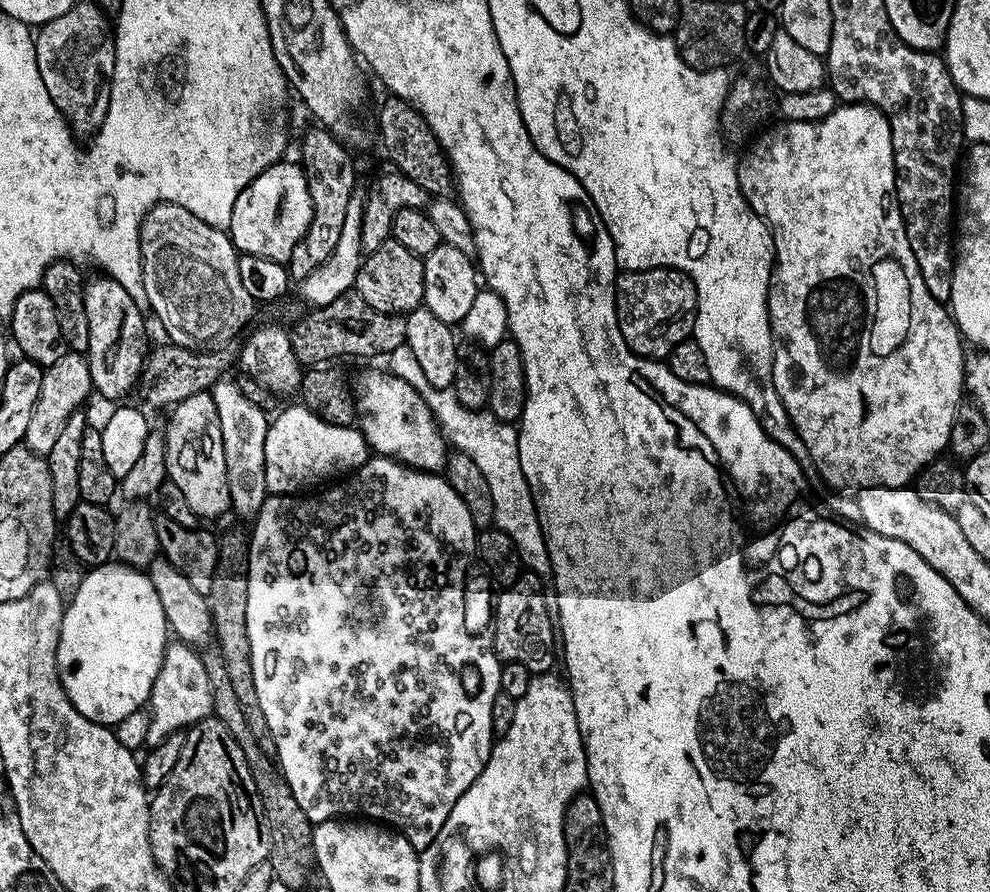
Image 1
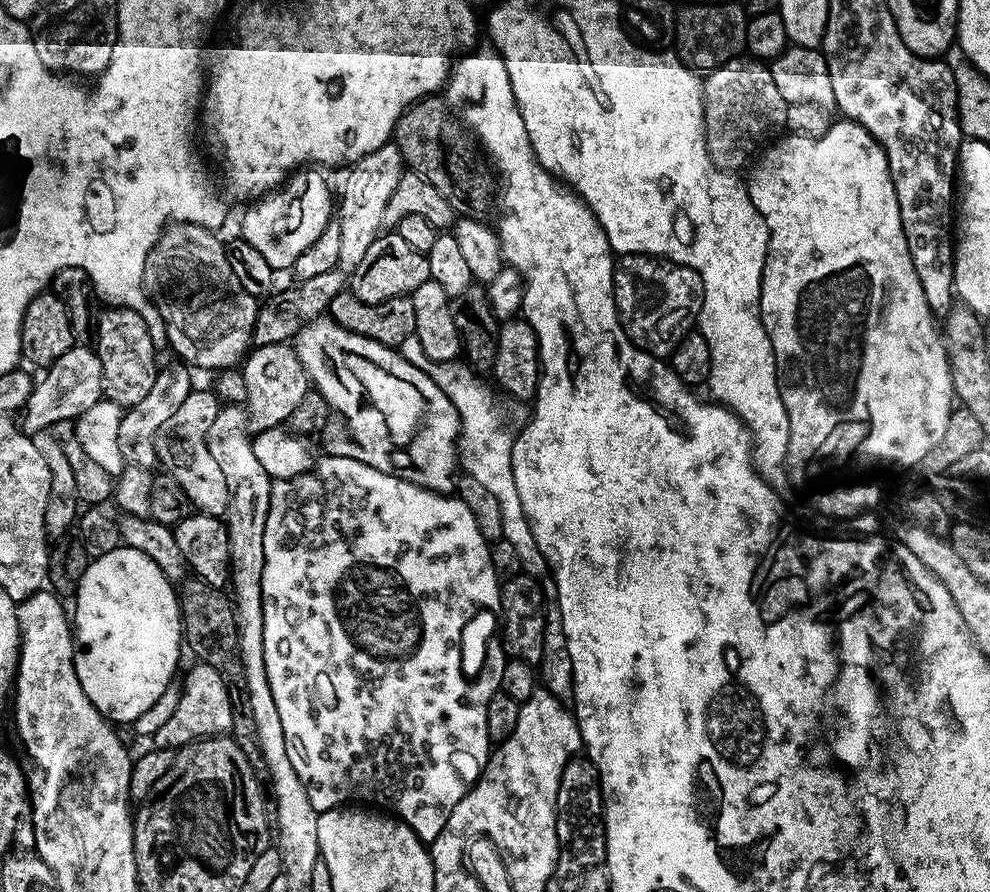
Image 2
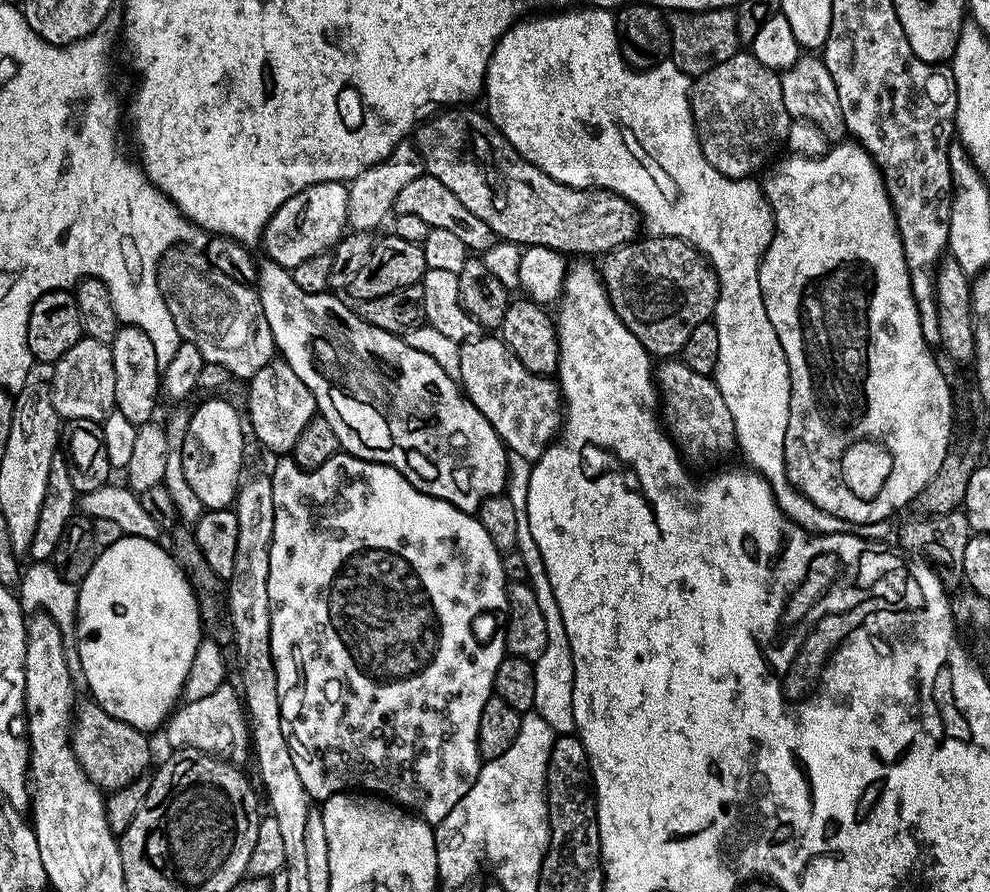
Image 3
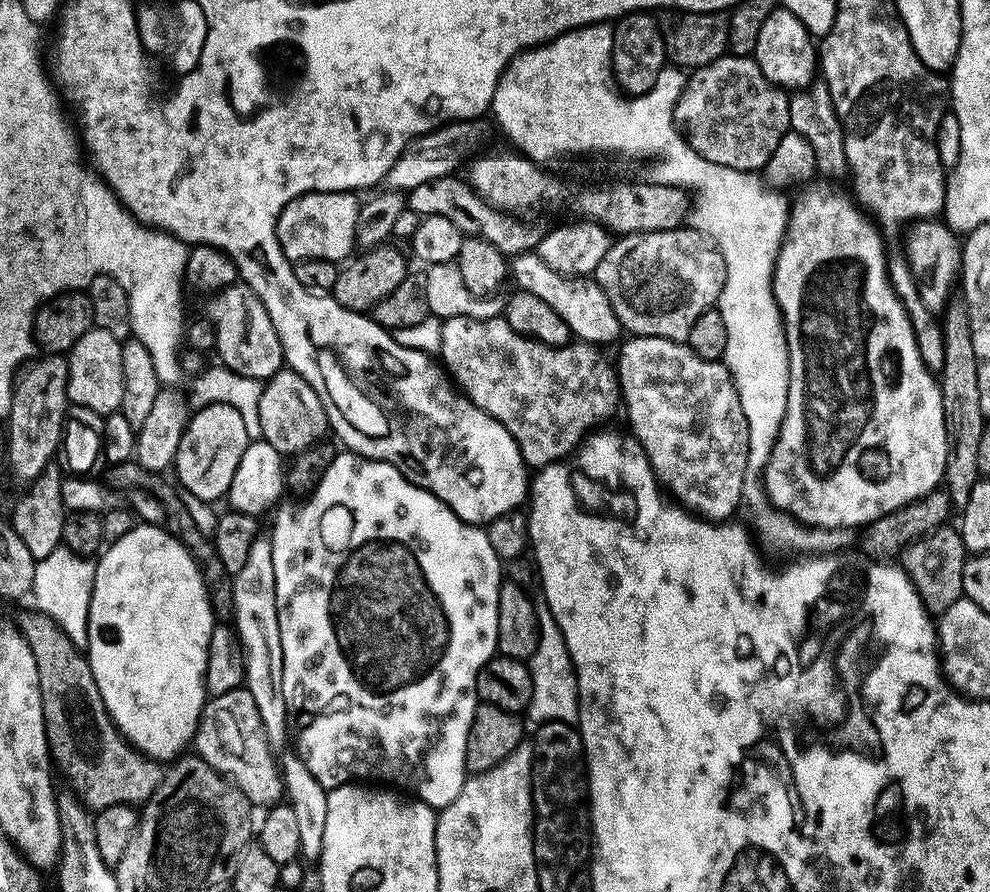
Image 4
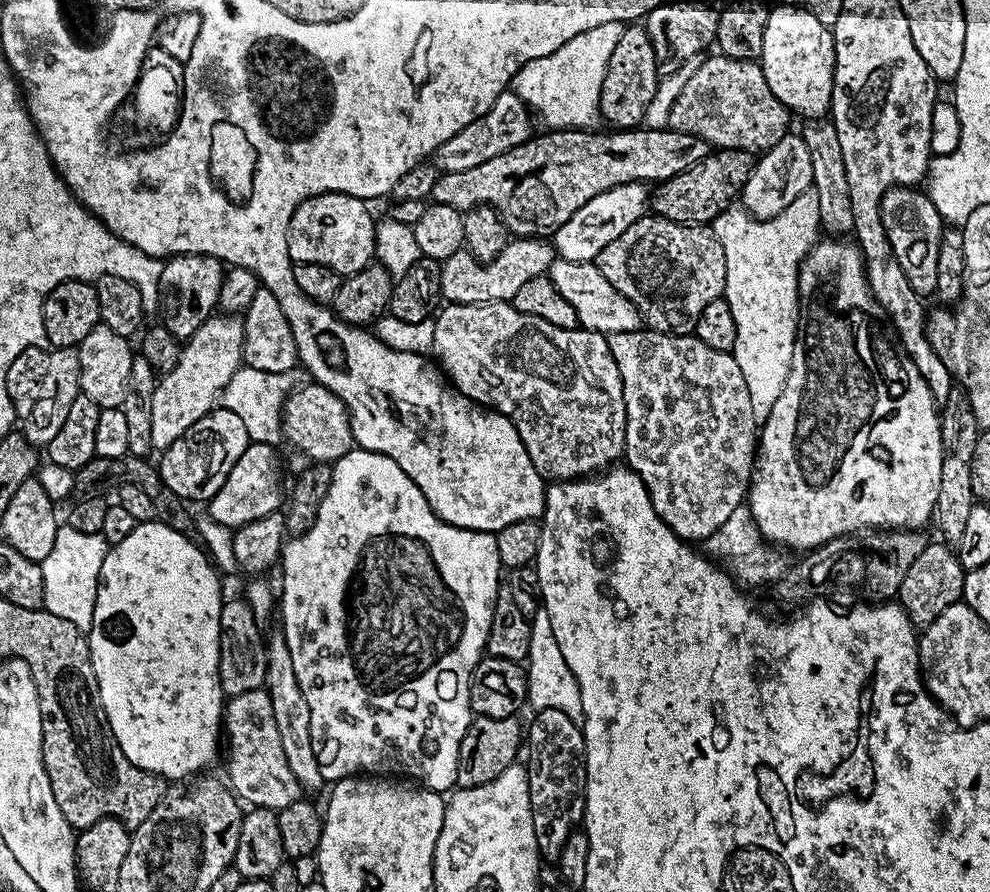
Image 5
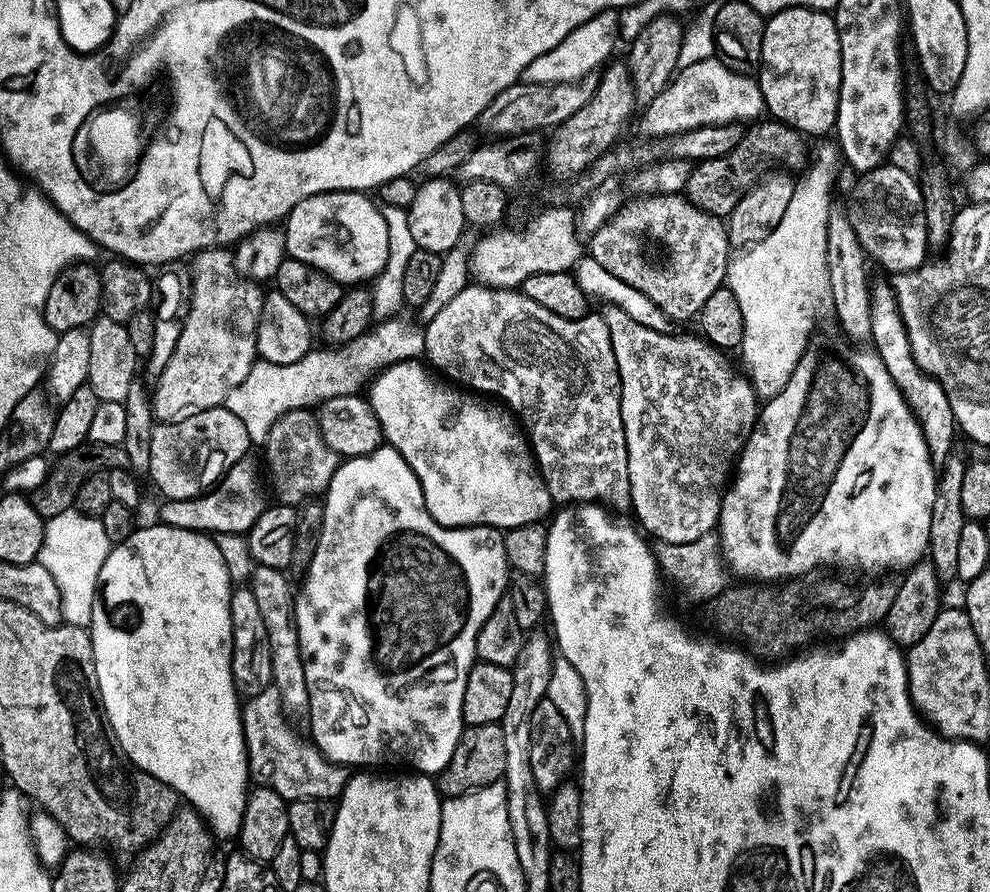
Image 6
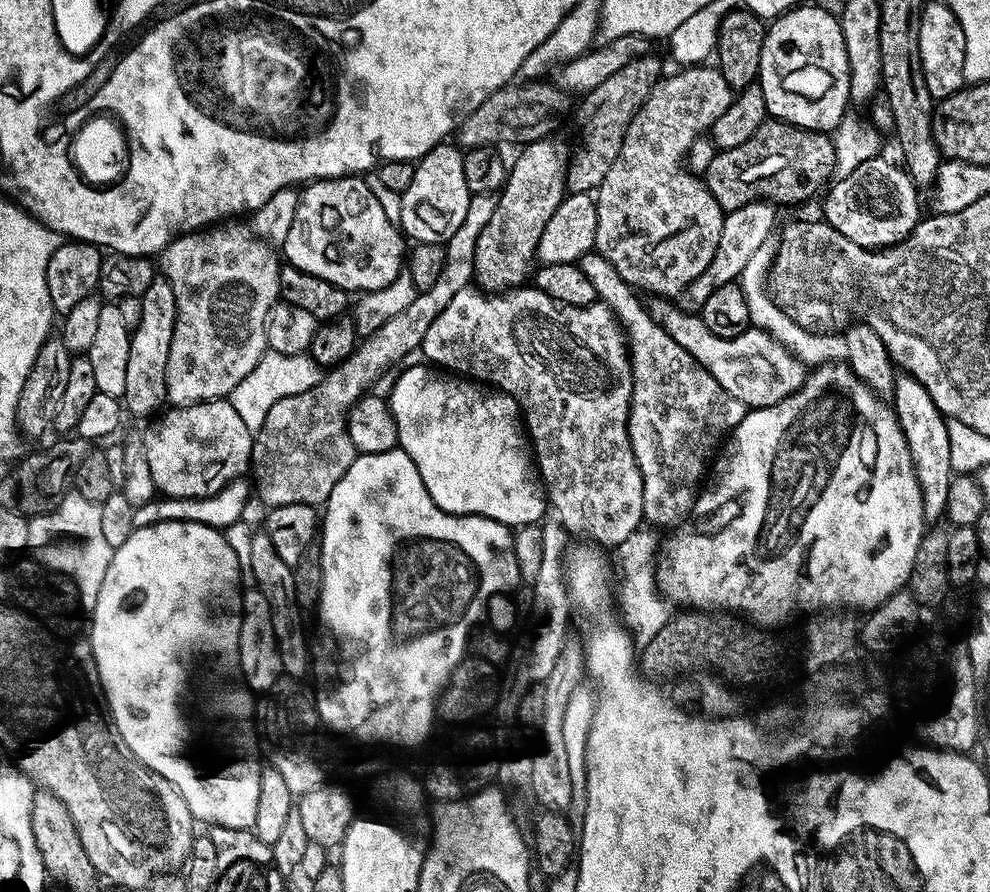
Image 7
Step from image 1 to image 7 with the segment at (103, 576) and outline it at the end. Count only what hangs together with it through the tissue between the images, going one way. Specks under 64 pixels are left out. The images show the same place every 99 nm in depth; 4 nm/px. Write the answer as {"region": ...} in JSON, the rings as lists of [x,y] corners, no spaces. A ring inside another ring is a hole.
{"region":[[[160,521],[154,525],[142,526],[134,529],[130,538],[126,538],[122,546],[114,549],[110,566],[106,566],[106,579],[98,590],[98,602],[94,602],[90,610],[90,616],[92,616],[90,643],[98,666],[100,681],[104,687],[104,696],[108,700],[108,708],[112,711],[112,717],[118,726],[118,734],[122,734],[122,742],[126,742],[126,746],[130,746],[130,750],[134,750],[136,757],[146,766],[150,766],[150,770],[162,774],[166,782],[175,786],[178,794],[182,794],[186,806],[191,810],[193,821],[205,820],[208,826],[217,828],[251,830],[258,811],[258,782],[262,764],[261,761],[256,761],[258,736],[254,731],[254,700],[245,688],[240,674],[241,595],[238,558],[235,557],[235,552],[230,548],[225,533],[221,529],[194,521]]]}

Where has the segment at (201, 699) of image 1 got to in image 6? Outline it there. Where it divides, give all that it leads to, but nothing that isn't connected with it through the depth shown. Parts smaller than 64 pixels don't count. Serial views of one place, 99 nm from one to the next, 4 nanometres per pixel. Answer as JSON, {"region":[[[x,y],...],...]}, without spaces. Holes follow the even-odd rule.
{"region":[[[275,686],[262,690],[262,694],[254,694],[247,697],[242,704],[242,715],[244,718],[244,741],[248,747],[248,775],[257,785],[272,788],[282,798],[289,802],[302,800],[330,800],[335,801],[342,793],[350,775],[347,767],[339,764],[331,764],[321,754],[316,745],[307,739],[299,740],[292,733],[288,725],[289,717],[284,711],[284,703]]]}

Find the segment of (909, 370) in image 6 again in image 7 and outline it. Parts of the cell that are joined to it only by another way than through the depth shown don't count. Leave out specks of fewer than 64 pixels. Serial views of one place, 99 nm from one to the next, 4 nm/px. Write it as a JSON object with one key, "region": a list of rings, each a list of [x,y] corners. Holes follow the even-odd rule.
{"region":[[[907,374],[896,377],[896,386],[892,396],[896,418],[900,429],[910,446],[910,456],[914,462],[914,470],[918,478],[918,486],[922,490],[922,506],[924,519],[928,522],[940,522],[945,519],[946,497],[950,495],[950,482],[954,475],[950,464],[950,439],[947,434],[947,419],[938,410],[934,398],[920,382]]]}

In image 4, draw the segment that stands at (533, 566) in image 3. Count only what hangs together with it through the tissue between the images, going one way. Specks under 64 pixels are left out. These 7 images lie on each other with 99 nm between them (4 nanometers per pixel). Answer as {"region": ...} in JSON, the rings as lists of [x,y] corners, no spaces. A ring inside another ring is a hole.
{"region":[[[537,595],[534,603],[540,623],[540,637],[538,638],[538,650],[534,650],[530,661],[534,694],[526,709],[527,719],[529,721],[531,721],[530,719],[536,720],[537,725],[545,724],[547,720],[575,725],[580,718],[580,695],[576,689],[576,671],[572,669],[572,659],[568,653],[566,638],[554,618],[545,596]]]}

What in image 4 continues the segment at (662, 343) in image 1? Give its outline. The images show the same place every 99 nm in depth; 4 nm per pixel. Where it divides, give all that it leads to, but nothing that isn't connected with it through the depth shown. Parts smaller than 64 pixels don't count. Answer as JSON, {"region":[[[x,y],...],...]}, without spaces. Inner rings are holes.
{"region":[[[691,226],[657,232],[629,232],[621,235],[606,250],[602,262],[598,262],[594,279],[610,298],[610,306],[614,306],[614,314],[625,333],[687,341],[694,322],[698,322],[698,317],[719,301],[726,282],[726,262],[715,242],[705,232],[698,232]]]}

